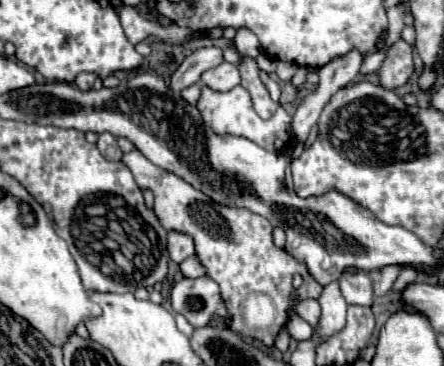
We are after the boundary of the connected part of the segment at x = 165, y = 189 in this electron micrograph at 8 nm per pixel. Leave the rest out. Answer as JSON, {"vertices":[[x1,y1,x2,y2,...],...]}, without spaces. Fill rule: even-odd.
{"vertices":[[131,151,123,155,123,163,131,169,135,181,141,189,151,189,155,195,155,213,159,217,159,223,167,231,179,231,185,235,191,235,195,241,195,255,207,267,207,275,219,285,223,303,227,305,229,319,211,319,211,327,227,327,241,337,253,337,259,339,263,345,273,347,275,337,289,321,289,311,293,305,297,305,301,299,317,299,323,291,315,279,311,279,307,267,299,263,293,255,289,255,285,249,275,247,271,237,271,223,263,219,261,215,255,215,251,211,243,211,243,207,223,207,215,203,211,197,207,197,203,191,197,191,187,181,177,177,175,173,169,173,157,165,153,165,145,155,139,151],[295,273,303,275,303,285,295,289,291,285,291,279],[249,293,265,293,273,299,277,307,275,323,267,331,249,329,241,317,241,303]]}

